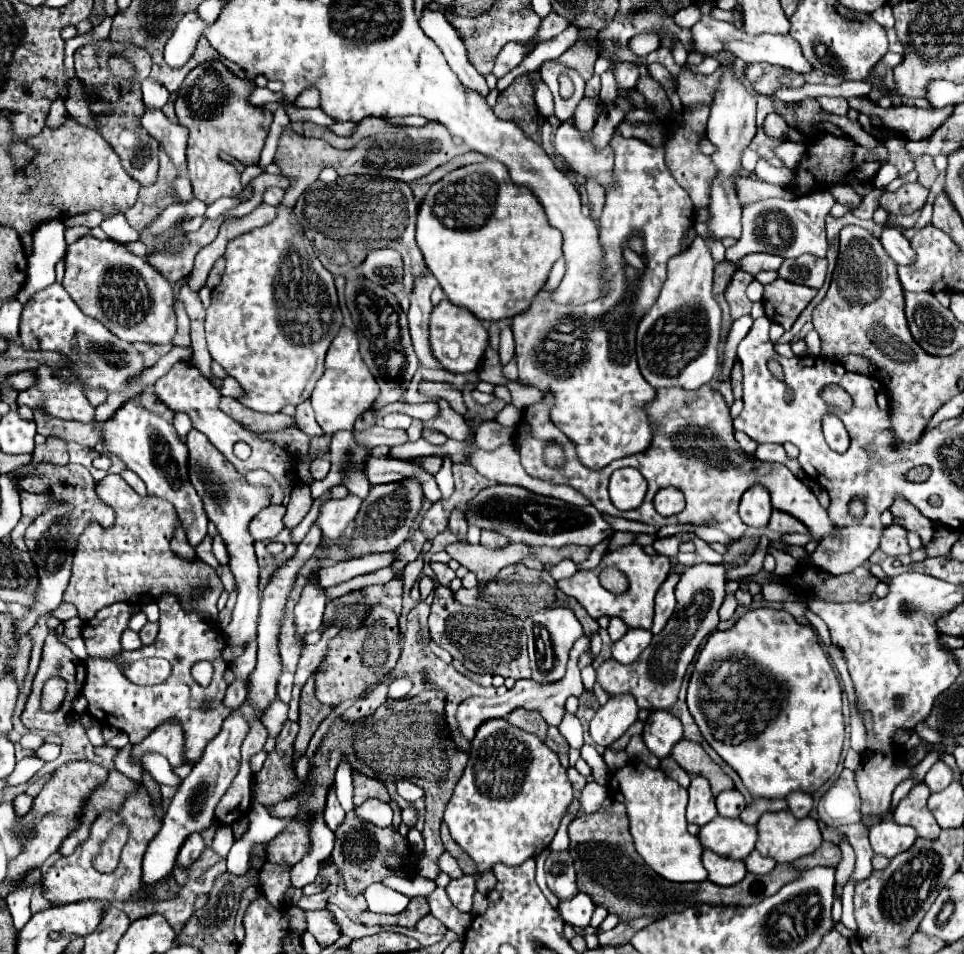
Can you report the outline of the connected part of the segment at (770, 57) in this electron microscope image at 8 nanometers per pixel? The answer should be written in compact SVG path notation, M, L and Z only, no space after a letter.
M703 2L699 4L701 8L701 20L691 28L691 44L693 44L693 52L701 54L701 56L709 56L721 50L729 50L735 56L739 56L743 62L751 64L751 62L769 62L769 64L777 64L783 68L791 68L795 72L811 72L813 66L809 64L809 60L803 56L799 44L793 40L791 34L761 34L761 36L749 36L745 30L733 26L731 22L719 22L713 20L709 16L709 10L715 6L715 2Z

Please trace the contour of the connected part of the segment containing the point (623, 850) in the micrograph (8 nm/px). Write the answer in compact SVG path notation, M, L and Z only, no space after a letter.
M607 798L603 806L595 814L579 814L569 824L569 854L575 862L577 870L577 886L581 892L591 896L593 904L605 906L609 914L617 914L621 922L629 922L641 916L651 916L655 920L663 920L669 914L683 912L693 906L709 904L709 906L751 906L761 902L767 896L773 896L781 886L795 880L801 870L793 864L777 864L769 874L757 876L747 874L735 886L717 886L709 880L705 882L669 882L655 874L645 860L637 854L633 846L633 838L629 834L629 822L625 806L613 798Z

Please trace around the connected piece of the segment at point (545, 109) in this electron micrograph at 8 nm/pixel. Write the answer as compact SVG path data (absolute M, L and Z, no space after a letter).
M531 74L531 80L535 82L535 102L537 102L539 116L543 116L543 118L553 116L555 114L555 104L553 104L551 90L535 74Z

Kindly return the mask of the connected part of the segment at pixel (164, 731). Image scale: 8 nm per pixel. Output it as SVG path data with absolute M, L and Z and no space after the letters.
M167 720L159 724L141 744L135 744L131 750L133 762L141 764L143 754L157 752L169 760L169 764L181 766L185 760L185 730L177 720Z

